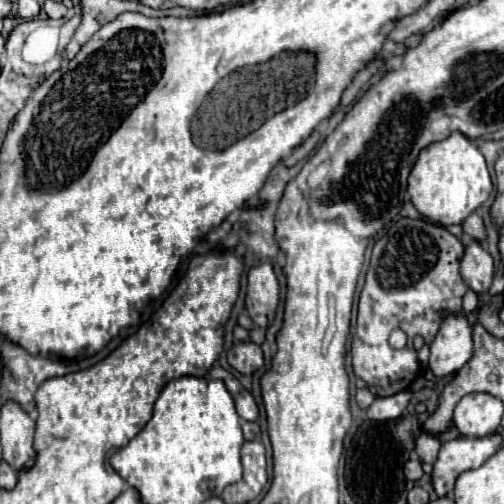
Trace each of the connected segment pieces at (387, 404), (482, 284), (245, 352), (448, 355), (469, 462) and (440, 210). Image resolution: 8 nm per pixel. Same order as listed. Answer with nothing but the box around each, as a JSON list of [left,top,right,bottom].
[[367,391,411,421],[461,241,493,295],[229,341,263,375],[429,315,473,377],[433,433,503,497],[407,133,493,227]]

